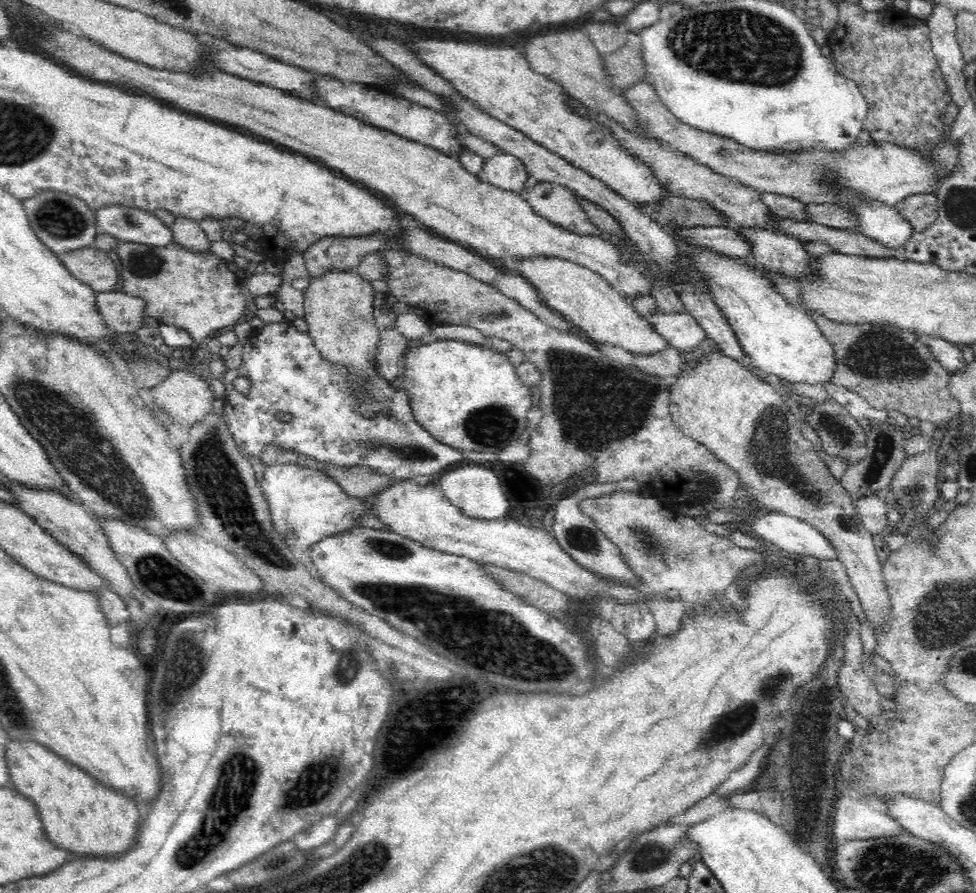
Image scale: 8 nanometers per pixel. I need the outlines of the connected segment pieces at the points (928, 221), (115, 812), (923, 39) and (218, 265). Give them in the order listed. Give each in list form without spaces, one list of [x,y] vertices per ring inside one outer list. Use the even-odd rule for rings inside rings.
[[[934,193],[908,196],[895,208],[911,224],[914,233],[924,232],[938,218],[939,206]]]
[[[10,739],[5,746],[10,782],[36,805],[50,842],[68,852],[69,858],[116,858],[128,852],[142,817],[137,803],[95,780],[75,763],[50,752],[45,745],[32,740]]]
[[[844,1],[837,5],[839,16],[833,32],[828,35],[831,61],[837,73],[857,84],[867,101],[867,115],[863,124],[877,144],[894,144],[931,153],[940,140],[944,140],[943,114],[952,105],[948,84],[940,71],[931,45],[927,21],[909,18],[903,11],[890,7],[875,12],[864,11],[858,3]]]
[[[118,240],[116,244],[122,270],[122,292],[137,296],[146,301],[146,316],[156,318],[160,323],[177,326],[188,331],[196,344],[208,340],[210,332],[231,329],[239,324],[244,318],[246,298],[240,288],[240,281],[234,272],[227,267],[227,261],[222,260],[213,252],[194,252],[190,248],[180,246],[176,241],[168,246],[148,246],[137,242],[124,242]]]

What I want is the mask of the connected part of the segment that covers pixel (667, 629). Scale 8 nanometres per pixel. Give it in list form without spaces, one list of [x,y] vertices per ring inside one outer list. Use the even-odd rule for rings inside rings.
[[[653,594],[647,602],[647,608],[652,612],[655,619],[657,632],[662,636],[674,636],[680,630],[680,624],[686,616],[683,602],[659,598]]]

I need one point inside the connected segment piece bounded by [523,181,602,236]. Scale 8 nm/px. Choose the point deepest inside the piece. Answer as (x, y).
(556, 203)

